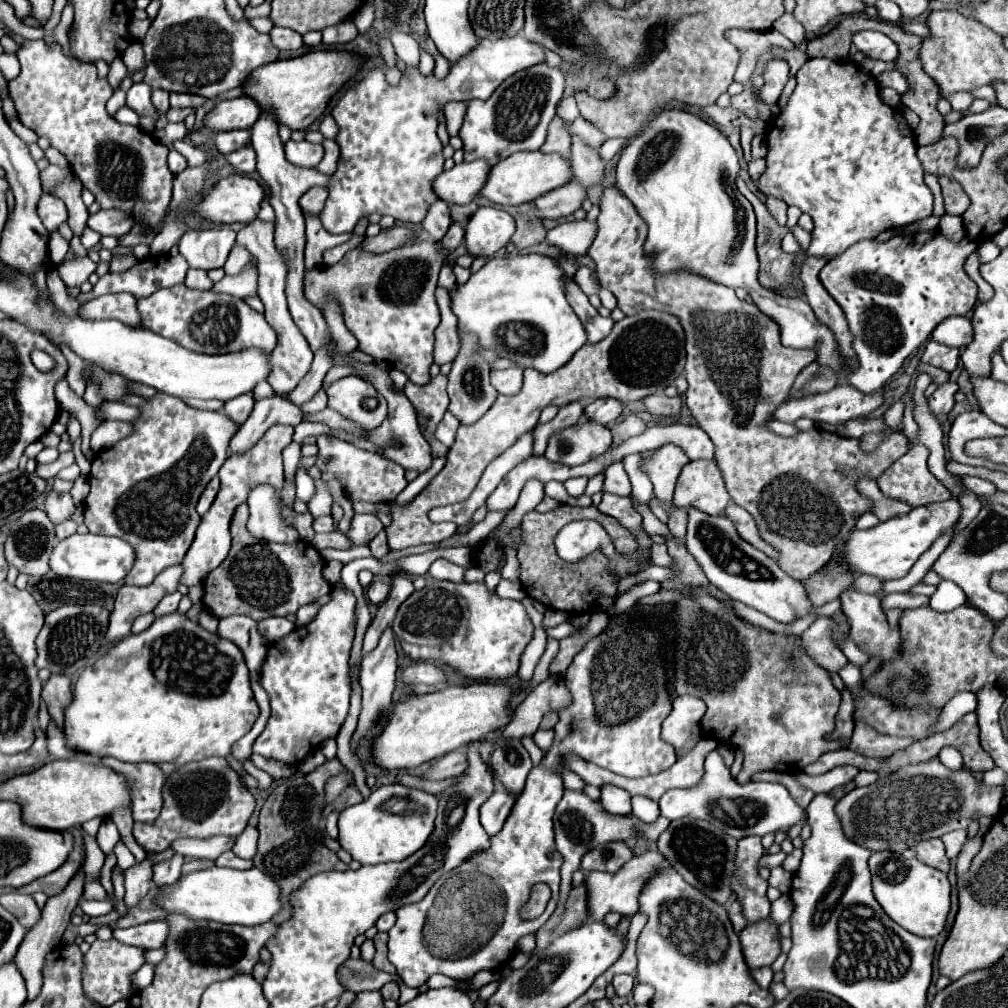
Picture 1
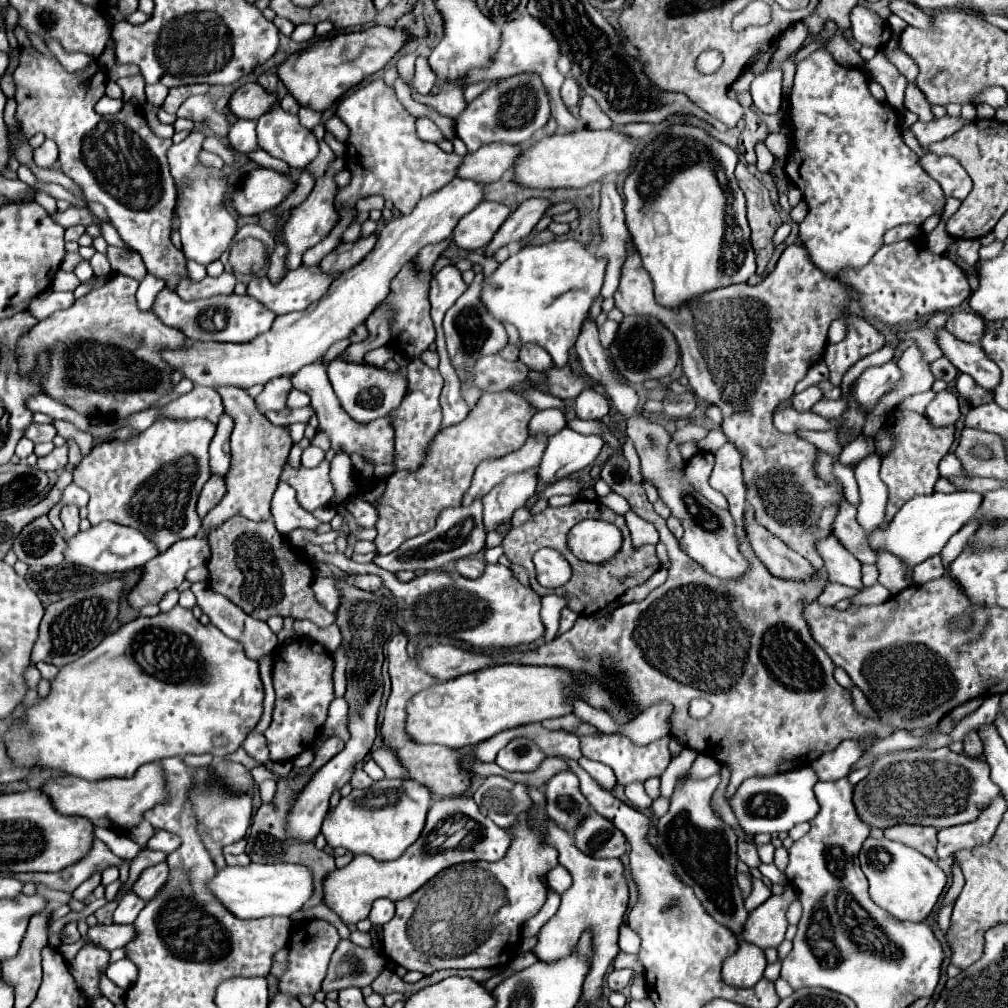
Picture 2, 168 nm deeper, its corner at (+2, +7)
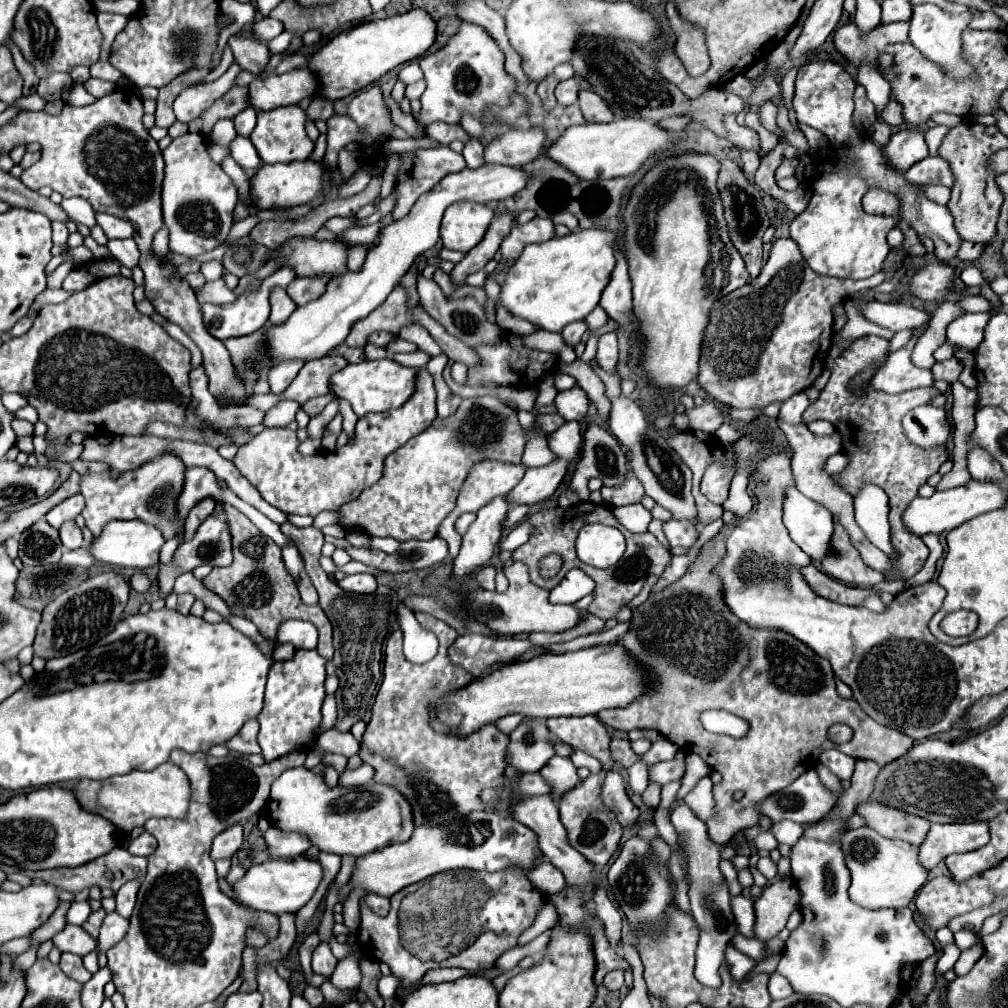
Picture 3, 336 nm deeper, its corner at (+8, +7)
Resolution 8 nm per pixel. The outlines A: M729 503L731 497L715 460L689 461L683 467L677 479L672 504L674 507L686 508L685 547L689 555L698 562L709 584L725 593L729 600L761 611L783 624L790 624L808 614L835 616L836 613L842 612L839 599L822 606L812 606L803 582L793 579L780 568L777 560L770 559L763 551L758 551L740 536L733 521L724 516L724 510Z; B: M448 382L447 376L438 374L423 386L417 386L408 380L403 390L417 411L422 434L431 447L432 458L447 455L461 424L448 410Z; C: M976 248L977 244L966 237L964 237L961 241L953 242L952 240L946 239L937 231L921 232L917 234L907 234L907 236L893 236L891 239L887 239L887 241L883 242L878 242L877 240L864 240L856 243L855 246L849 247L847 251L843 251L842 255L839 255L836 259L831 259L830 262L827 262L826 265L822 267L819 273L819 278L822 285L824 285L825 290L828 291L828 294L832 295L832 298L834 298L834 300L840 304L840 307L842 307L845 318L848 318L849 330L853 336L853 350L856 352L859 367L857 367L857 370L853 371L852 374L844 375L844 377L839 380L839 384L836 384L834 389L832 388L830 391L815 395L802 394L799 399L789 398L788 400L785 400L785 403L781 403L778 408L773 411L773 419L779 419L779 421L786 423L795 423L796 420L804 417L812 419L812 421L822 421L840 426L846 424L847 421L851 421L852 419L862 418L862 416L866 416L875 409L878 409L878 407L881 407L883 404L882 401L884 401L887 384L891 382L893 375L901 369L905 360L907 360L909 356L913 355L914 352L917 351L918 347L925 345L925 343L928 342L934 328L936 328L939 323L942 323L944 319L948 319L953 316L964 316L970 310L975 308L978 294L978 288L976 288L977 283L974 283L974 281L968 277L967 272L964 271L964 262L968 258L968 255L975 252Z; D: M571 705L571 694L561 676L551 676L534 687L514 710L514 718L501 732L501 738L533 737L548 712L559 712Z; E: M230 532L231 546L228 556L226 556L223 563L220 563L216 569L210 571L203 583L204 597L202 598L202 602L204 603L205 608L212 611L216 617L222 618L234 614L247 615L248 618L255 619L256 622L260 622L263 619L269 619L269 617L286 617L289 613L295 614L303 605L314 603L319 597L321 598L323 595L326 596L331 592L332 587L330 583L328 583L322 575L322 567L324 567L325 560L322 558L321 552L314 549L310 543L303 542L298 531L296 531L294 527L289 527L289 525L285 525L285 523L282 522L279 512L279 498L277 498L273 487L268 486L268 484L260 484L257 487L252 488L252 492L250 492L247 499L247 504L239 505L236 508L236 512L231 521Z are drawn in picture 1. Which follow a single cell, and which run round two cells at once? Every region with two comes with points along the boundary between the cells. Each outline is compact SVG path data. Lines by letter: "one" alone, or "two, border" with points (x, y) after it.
A: two, border (686, 508), (688, 506), (698, 507), (712, 516), (716, 514), (723, 516)
B: two, border (447, 409), (436, 425), (434, 434), (448, 448)
C: two, border (839, 384), (846, 382), (864, 392), (871, 392), (882, 386), (885, 387)
D: one
E: two, border (247, 503), (246, 527), (252, 534), (276, 542), (293, 543), (301, 540)

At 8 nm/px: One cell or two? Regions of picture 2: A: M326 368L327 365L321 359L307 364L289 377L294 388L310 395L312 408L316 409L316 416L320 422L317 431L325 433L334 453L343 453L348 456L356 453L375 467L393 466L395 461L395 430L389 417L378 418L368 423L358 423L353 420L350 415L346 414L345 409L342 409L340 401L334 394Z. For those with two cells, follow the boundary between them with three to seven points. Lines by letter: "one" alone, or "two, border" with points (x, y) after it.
A: one

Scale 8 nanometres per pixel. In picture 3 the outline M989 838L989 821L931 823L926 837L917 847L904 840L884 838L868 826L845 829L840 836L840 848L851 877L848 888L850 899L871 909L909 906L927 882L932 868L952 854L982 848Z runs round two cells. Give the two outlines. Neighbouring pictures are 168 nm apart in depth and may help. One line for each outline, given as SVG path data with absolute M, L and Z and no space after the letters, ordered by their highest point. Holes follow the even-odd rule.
M989 821L931 823L926 837L917 846L918 861L930 871L952 854L982 848L989 838Z
M868 826L845 829L840 836L840 848L850 872L850 899L871 909L904 908L909 906L919 889L927 882L929 870L918 861L918 848L900 839L880 836Z

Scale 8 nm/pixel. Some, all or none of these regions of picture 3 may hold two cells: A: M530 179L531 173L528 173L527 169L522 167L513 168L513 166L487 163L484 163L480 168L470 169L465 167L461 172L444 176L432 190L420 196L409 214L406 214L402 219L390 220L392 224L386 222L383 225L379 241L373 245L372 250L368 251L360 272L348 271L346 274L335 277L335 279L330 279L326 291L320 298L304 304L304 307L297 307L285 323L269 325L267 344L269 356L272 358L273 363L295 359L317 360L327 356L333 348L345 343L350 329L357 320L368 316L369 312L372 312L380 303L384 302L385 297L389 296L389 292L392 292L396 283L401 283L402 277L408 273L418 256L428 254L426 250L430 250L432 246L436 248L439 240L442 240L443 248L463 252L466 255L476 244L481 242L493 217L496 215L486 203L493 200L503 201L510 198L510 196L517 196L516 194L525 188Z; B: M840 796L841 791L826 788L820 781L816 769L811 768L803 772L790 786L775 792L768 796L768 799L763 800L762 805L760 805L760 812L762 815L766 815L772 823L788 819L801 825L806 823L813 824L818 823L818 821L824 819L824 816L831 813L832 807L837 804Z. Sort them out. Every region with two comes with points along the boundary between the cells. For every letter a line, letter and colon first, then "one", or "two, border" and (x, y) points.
A: two, border (485, 205), (469, 199), (452, 203), (442, 214), (439, 227), (441, 239)
B: one

